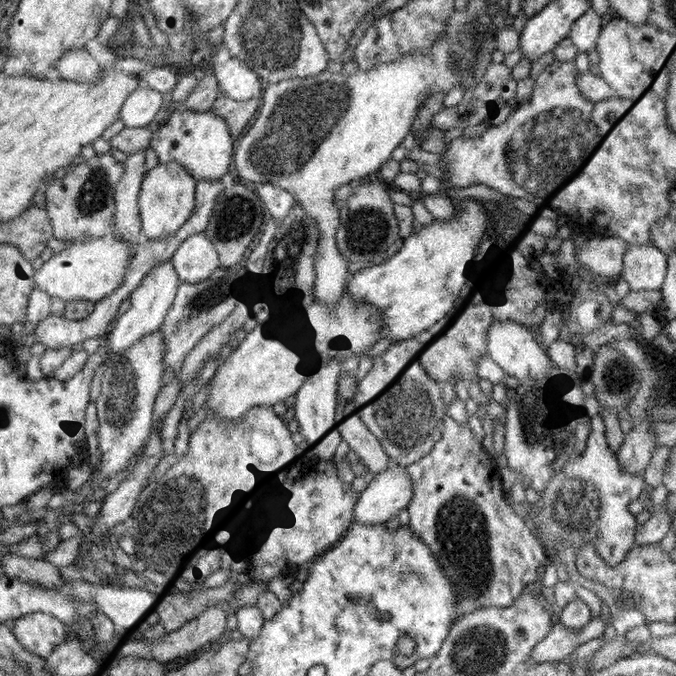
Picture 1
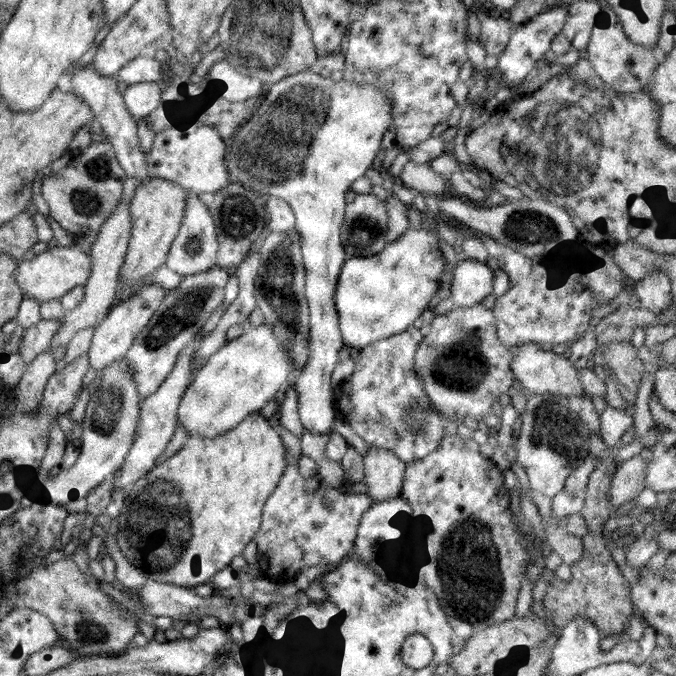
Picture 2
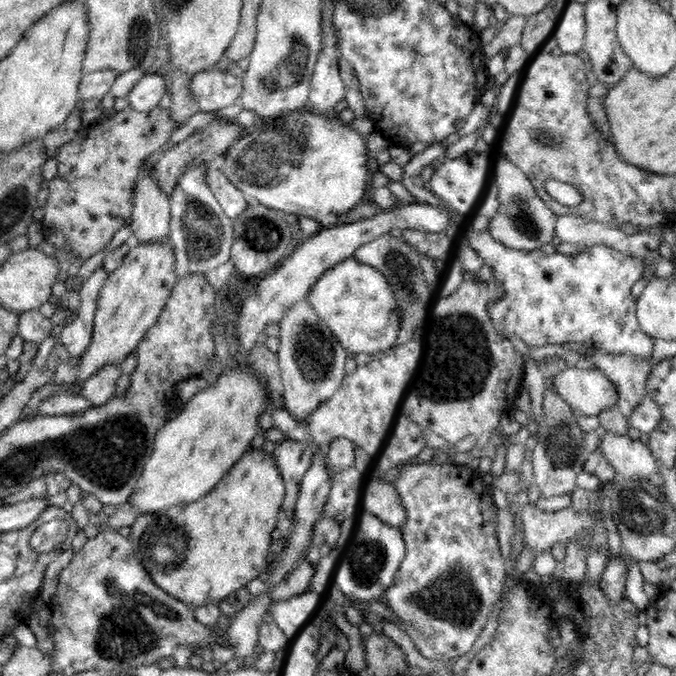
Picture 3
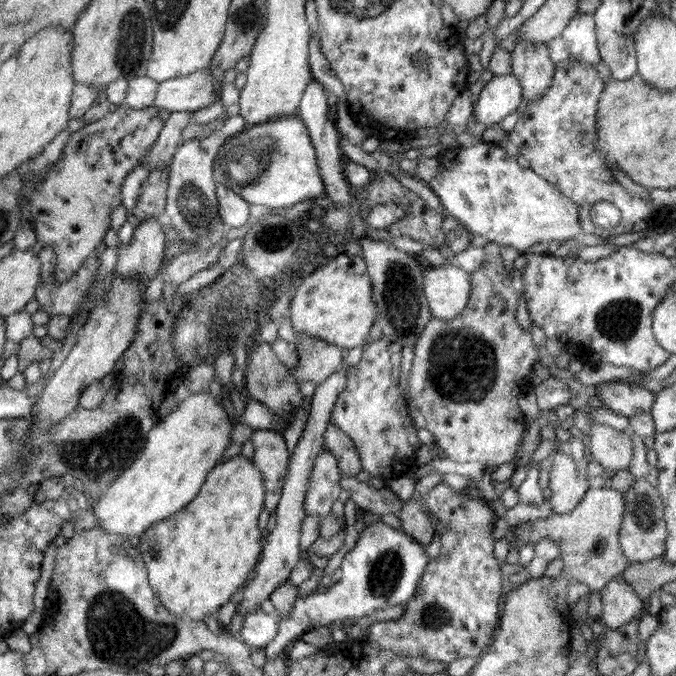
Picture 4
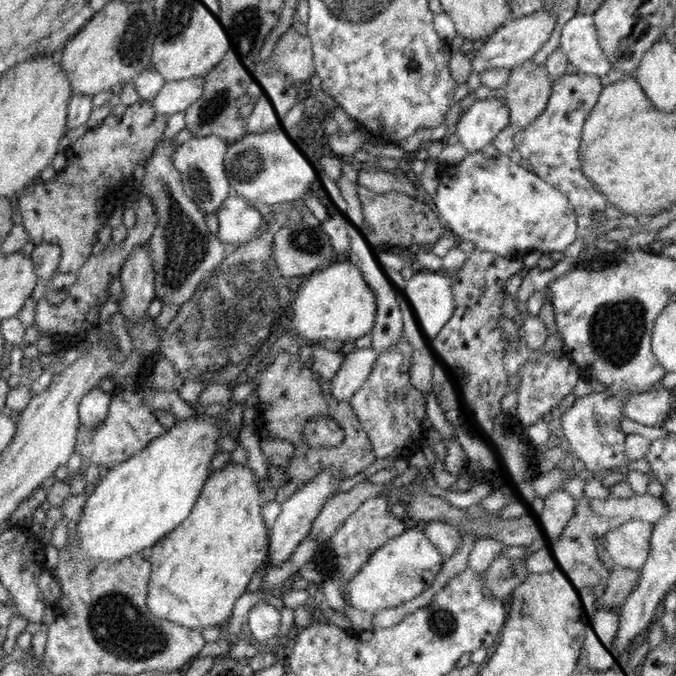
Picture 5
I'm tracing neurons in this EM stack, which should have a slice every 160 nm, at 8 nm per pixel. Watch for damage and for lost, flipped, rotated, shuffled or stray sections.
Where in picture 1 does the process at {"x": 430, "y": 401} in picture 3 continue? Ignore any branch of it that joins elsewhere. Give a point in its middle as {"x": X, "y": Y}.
{"x": 450, "y": 342}

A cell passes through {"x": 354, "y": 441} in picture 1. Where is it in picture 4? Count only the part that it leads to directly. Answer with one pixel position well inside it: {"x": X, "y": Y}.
{"x": 414, "y": 523}

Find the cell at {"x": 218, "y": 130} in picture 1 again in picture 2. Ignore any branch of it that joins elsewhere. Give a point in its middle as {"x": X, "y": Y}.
{"x": 192, "y": 154}

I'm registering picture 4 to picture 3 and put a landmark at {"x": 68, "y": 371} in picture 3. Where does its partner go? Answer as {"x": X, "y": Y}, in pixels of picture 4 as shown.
{"x": 61, "y": 368}

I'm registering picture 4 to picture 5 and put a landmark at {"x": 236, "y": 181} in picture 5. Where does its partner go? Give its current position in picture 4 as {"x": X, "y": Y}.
{"x": 229, "y": 185}

